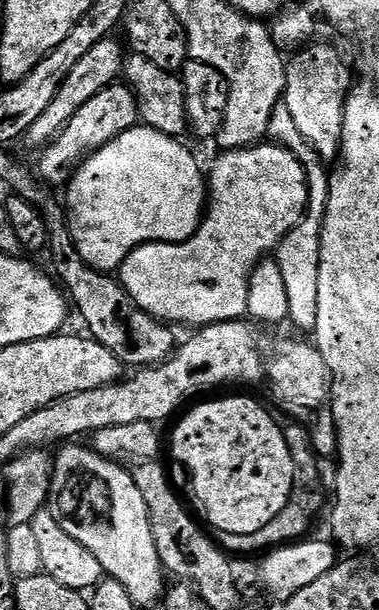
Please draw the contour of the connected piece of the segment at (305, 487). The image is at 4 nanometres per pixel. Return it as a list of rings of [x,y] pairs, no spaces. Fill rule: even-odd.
[[[287,424],[284,427],[286,445],[290,445],[290,457],[294,457],[294,485],[290,493],[290,501],[270,521],[270,525],[262,525],[258,533],[249,535],[225,535],[221,534],[218,539],[219,546],[225,552],[232,551],[260,551],[267,552],[269,549],[282,547],[290,543],[303,540],[309,534],[308,530],[312,527],[312,522],[320,515],[320,510],[324,507],[324,483],[320,480],[320,467],[316,464],[316,455],[312,452],[312,439],[308,436],[308,431],[298,424]]]

